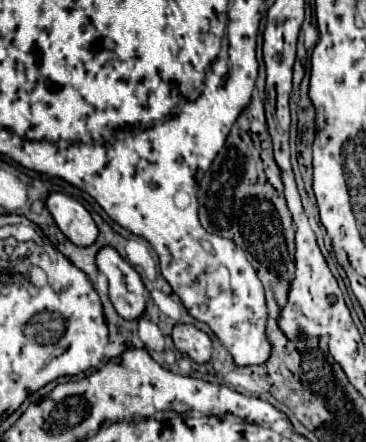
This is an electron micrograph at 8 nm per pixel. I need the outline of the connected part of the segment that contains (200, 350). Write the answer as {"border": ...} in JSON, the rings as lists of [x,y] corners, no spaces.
{"border":[[[175,324],[171,338],[173,338],[175,348],[183,356],[187,356],[187,358],[191,358],[199,364],[209,362],[209,358],[211,358],[211,338],[203,330],[195,328],[193,324]]]}

